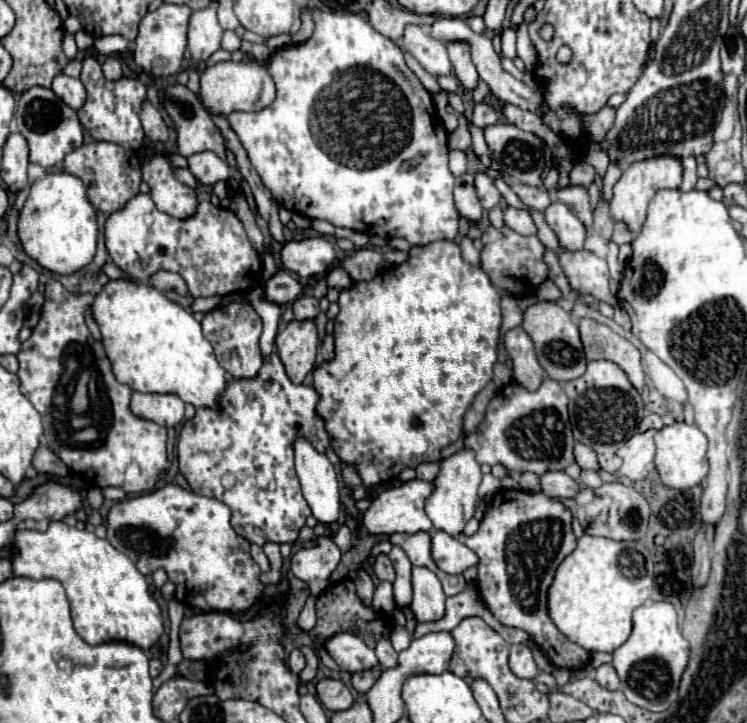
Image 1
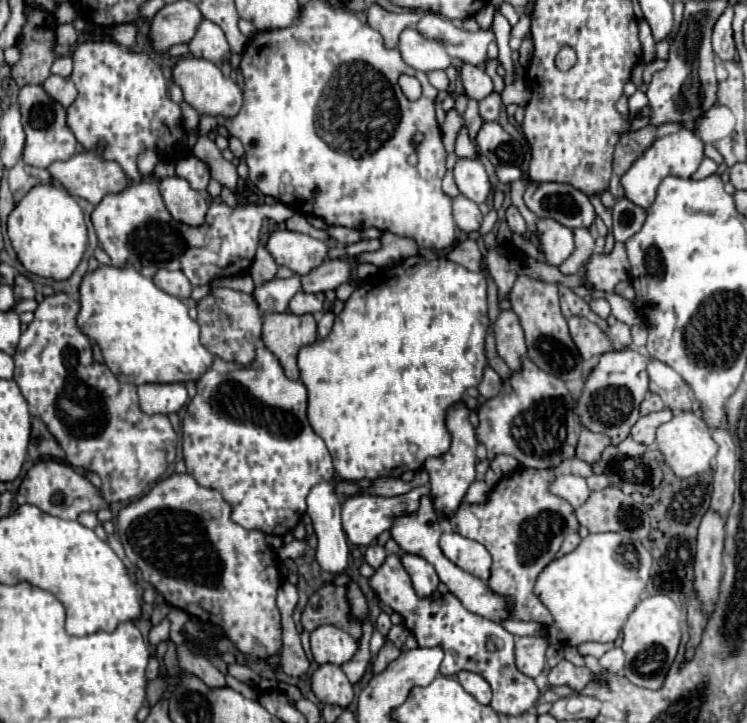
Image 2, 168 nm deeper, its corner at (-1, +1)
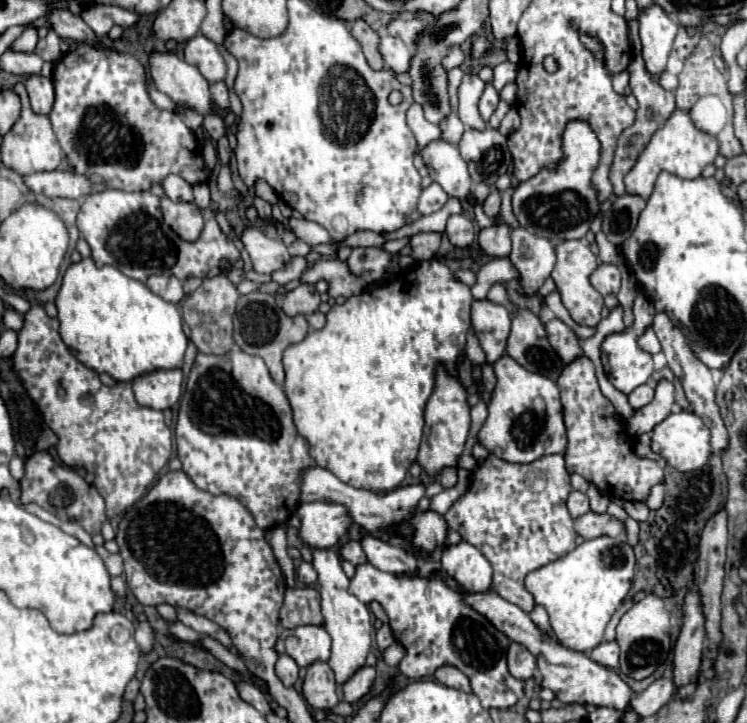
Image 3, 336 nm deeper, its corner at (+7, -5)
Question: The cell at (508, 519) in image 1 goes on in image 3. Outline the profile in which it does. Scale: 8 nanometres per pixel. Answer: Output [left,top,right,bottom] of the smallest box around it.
[444,456,576,614]

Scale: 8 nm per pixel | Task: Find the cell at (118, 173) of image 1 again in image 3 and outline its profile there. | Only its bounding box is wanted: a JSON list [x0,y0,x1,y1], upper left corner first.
[24,170,92,200]

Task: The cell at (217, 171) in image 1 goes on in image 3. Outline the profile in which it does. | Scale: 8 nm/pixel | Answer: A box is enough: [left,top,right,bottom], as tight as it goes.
[162,174,194,202]

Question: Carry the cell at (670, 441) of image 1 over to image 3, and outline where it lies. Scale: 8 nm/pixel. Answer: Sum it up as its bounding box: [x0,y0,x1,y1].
[652,412,710,472]

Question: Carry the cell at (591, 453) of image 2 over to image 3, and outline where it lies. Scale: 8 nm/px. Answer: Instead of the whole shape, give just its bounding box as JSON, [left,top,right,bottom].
[558,356,664,500]

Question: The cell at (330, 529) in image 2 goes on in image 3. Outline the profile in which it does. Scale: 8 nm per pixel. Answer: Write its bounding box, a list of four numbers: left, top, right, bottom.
[312,548,370,684]

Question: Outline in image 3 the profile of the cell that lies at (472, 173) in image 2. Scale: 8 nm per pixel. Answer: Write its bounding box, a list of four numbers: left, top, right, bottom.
[422,140,472,202]

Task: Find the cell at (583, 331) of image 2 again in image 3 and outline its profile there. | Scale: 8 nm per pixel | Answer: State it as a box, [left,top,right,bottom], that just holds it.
[546,318,582,364]

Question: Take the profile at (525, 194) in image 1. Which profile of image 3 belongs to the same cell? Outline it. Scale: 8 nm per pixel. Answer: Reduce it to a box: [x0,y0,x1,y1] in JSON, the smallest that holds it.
[512,120,600,240]

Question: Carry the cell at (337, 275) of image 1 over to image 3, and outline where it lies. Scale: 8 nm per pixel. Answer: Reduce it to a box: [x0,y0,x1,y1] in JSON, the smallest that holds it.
[410,232,442,262]

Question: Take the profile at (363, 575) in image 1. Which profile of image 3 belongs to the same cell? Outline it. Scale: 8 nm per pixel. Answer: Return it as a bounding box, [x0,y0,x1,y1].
[342,666,374,702]

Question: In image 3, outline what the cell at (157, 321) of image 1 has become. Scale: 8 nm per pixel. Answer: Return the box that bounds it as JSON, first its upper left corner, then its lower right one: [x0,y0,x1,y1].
[56,258,188,382]

